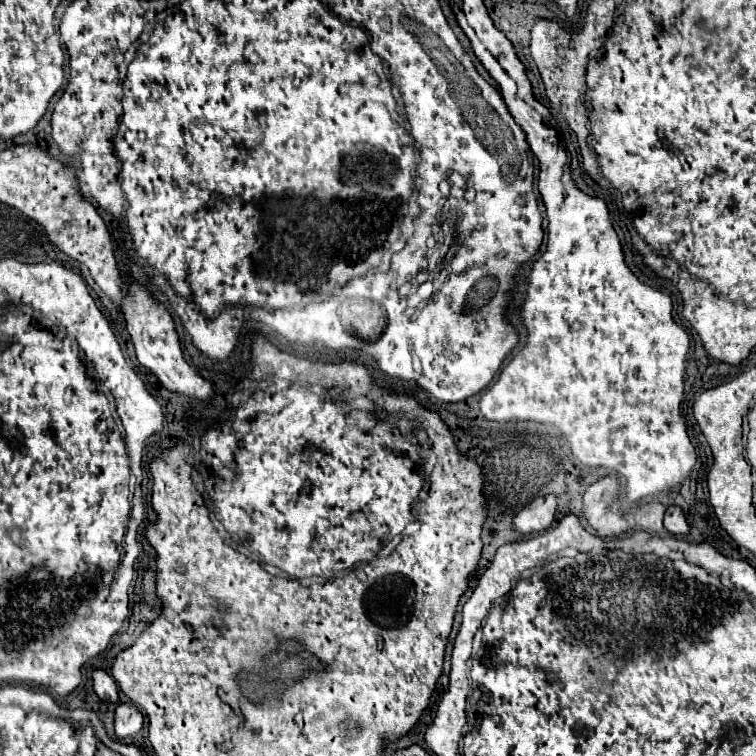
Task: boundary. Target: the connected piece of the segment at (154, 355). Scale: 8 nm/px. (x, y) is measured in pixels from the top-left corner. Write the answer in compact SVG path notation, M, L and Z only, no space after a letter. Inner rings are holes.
M135 283L129 285L129 301L125 301L125 305L123 305L123 313L127 319L127 329L131 333L131 341L137 351L137 361L143 367L151 369L155 373L155 377L163 383L165 389L181 393L199 403L207 403L213 399L211 383L207 379L203 379L199 375L199 371L185 361L171 315L167 313L167 309L163 305L153 301L153 297L149 295L147 289L143 289Z

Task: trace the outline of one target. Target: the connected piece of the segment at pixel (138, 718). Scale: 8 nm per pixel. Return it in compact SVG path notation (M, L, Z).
M119 703L115 711L115 735L119 739L131 737L143 729L143 715L133 705Z

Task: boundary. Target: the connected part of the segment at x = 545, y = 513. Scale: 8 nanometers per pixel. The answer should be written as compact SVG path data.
M555 495L537 497L515 515L513 531L517 531L519 535L529 535L547 529L555 519L555 509L557 509Z

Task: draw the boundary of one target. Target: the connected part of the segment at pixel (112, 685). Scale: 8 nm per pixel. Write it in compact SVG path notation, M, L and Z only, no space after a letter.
M97 669L93 671L93 689L97 693L97 697L101 701L107 701L107 703L119 703L119 689L117 689L117 683L113 681L111 675L107 675L105 671Z

